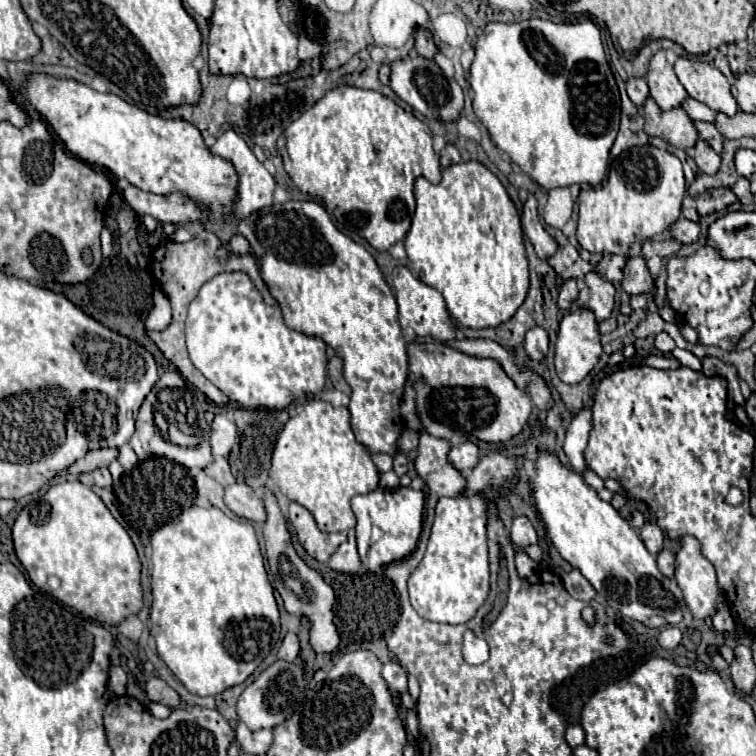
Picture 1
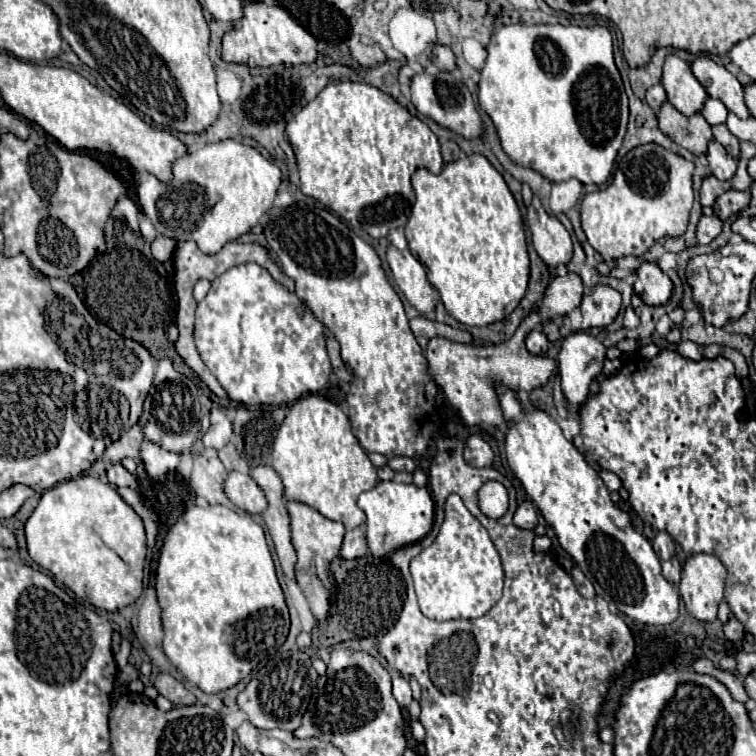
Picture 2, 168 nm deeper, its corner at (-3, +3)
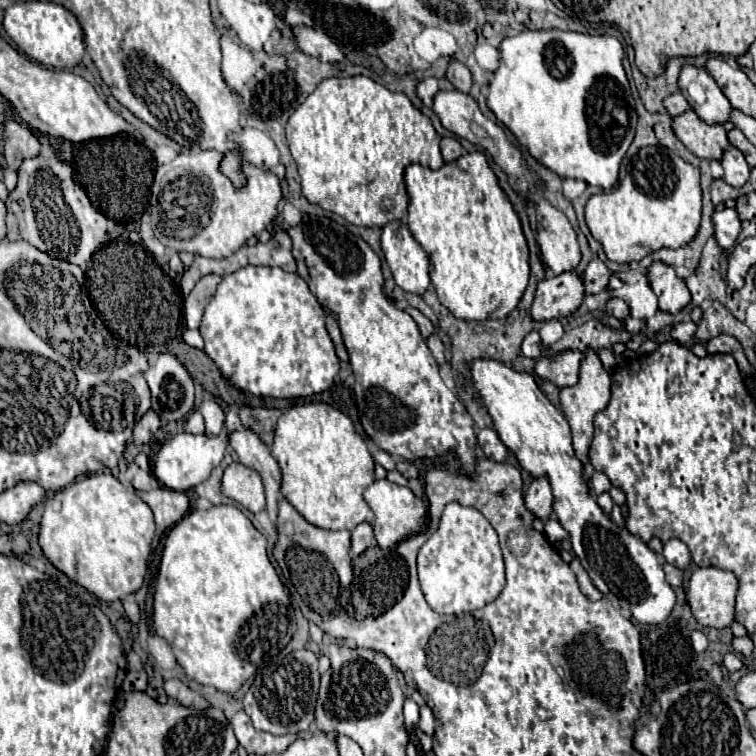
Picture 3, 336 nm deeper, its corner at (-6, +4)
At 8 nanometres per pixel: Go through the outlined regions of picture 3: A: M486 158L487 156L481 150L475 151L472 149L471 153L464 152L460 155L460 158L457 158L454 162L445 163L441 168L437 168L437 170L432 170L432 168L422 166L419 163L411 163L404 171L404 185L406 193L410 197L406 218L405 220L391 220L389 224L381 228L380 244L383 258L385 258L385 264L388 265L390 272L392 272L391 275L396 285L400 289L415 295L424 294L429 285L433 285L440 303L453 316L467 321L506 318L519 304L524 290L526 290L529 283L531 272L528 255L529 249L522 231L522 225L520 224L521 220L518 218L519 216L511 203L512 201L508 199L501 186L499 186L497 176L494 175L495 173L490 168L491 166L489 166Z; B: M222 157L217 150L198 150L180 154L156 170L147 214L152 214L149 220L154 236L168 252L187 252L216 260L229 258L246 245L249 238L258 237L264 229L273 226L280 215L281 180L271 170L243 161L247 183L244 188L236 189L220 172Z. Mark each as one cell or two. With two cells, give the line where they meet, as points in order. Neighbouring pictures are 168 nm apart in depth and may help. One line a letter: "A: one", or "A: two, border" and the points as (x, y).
A: two, border (405, 219), (409, 232), (427, 255), (429, 262), (428, 274), (431, 284)
B: one

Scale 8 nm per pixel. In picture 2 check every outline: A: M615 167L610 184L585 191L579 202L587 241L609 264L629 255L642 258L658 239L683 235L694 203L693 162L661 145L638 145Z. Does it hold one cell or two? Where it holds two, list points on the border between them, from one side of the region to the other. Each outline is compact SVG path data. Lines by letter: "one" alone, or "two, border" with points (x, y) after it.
A: one

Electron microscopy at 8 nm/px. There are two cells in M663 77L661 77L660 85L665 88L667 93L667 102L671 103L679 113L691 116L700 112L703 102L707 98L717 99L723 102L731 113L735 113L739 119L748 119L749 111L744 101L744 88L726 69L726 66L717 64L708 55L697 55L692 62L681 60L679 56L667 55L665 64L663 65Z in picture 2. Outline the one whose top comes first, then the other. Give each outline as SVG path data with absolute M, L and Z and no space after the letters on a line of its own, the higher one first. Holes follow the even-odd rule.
M668 54L662 70L663 77L661 77L660 85L665 88L667 102L683 115L691 116L700 112L708 95L705 87L695 79L690 62L681 60L679 56Z
M697 55L690 62L690 68L695 79L705 87L708 98L722 101L739 119L750 117L744 101L744 88L726 66L717 64L708 55Z

